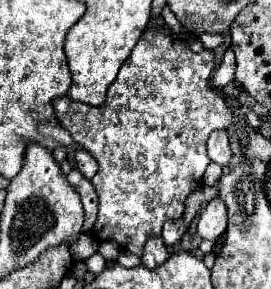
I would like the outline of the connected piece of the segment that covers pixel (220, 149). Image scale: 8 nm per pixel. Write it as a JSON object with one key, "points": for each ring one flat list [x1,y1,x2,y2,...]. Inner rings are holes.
{"points":[[218,130,212,132,208,138,208,156,212,162,226,166,232,158,232,150,230,150,230,142,228,142,228,132,226,130]]}

